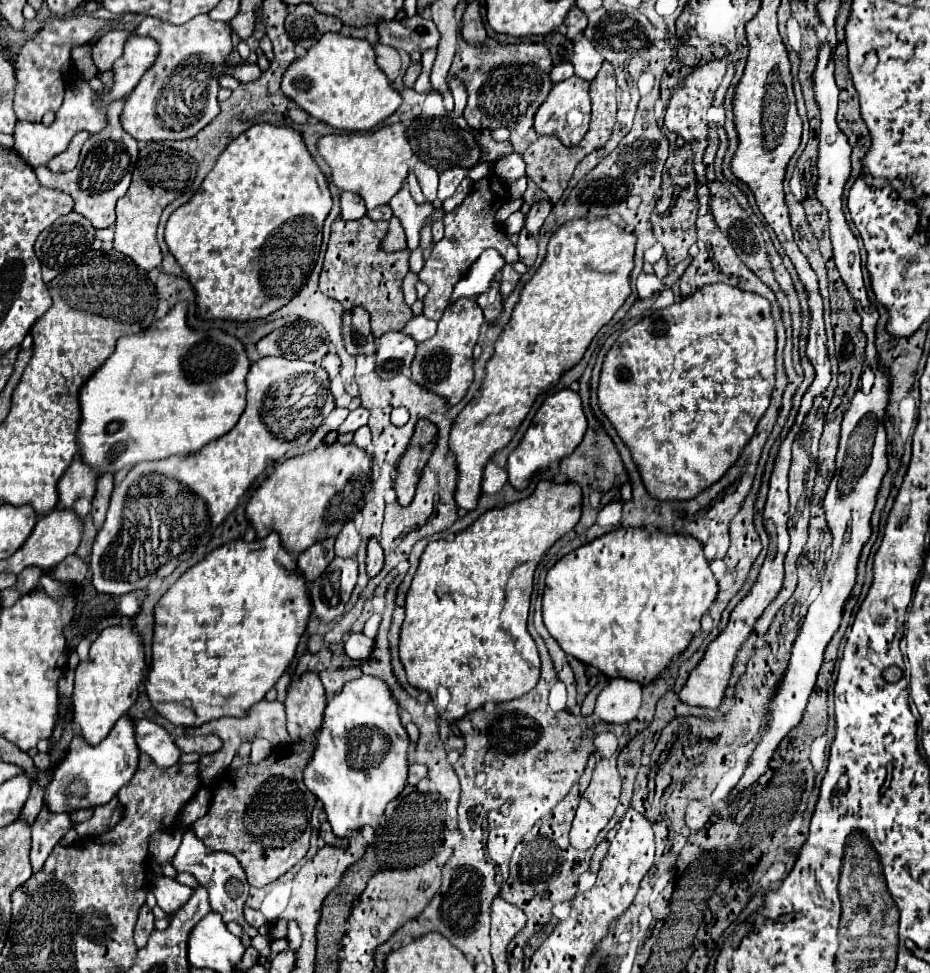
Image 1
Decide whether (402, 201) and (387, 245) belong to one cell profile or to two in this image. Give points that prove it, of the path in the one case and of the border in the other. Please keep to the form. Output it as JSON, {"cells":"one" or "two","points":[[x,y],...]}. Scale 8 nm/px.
{"cells":"two","points":[[392,216],[395,216],[397,219],[399,219],[401,227],[403,227],[404,229],[404,236],[406,236],[407,245],[409,246],[410,251]]}

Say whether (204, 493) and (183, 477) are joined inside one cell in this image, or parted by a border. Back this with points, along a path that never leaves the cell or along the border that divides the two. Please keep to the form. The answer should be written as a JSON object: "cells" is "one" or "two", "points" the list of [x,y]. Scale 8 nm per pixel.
{"cells":"one","points":[[193,486]]}

